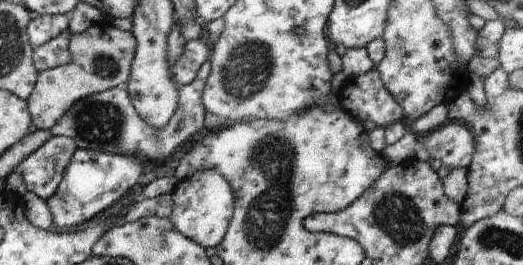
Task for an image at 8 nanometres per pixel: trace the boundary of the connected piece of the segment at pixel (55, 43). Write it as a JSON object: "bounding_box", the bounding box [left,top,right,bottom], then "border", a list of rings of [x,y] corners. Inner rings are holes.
{"bounding_box":[32,30,72,72],"border":[[[68,30],[67,33],[33,48],[32,61],[38,72],[57,68],[72,59],[68,49],[69,34],[71,32]]]}

